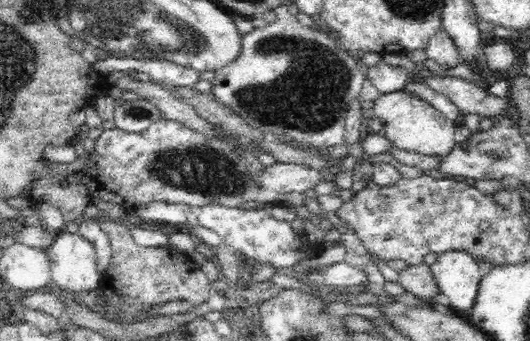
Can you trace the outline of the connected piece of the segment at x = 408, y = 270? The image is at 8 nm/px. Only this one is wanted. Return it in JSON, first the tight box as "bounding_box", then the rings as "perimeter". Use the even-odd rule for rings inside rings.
{"bounding_box":[397,262,439,302],"perimeter":[[[425,262],[407,265],[399,272],[397,283],[418,299],[431,302],[439,292],[439,286],[431,271],[430,264]]]}

